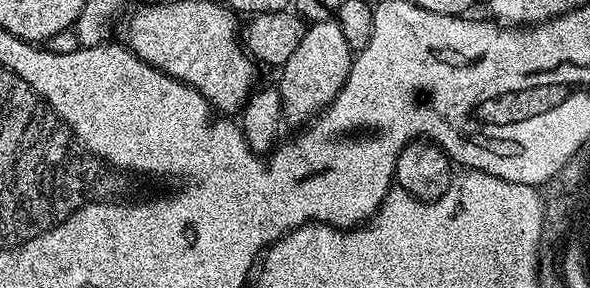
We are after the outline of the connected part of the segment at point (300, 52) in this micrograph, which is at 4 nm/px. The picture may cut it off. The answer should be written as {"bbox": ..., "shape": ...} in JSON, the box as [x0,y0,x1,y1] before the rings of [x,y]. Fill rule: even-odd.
{"bbox":[279,18,355,124],"shape":[[[336,18],[308,24],[303,33],[303,41],[299,41],[295,53],[291,53],[291,57],[287,57],[287,61],[279,69],[279,90],[285,123],[308,124],[320,115],[331,101],[335,101],[339,89],[343,89],[351,73],[354,58],[355,53],[347,45],[343,29],[339,29]]]}

